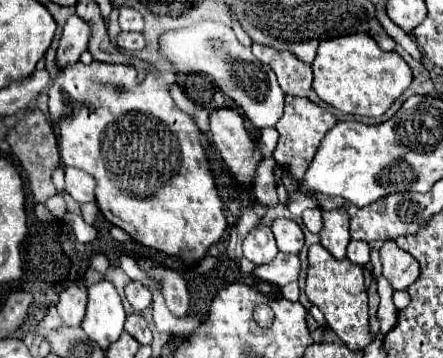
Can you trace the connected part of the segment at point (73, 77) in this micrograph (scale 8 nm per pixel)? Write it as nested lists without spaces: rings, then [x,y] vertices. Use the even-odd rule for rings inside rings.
[[[77,62],[75,66],[61,70],[53,82],[59,84],[61,92],[71,102],[71,114],[57,122],[61,162],[95,178],[95,198],[103,216],[147,248],[181,256],[191,264],[199,262],[207,248],[219,242],[227,228],[227,220],[215,186],[215,176],[201,142],[203,134],[193,116],[179,110],[169,94],[175,74],[153,70],[147,72],[143,82],[137,82],[137,68],[131,64],[91,62],[85,66]]]

